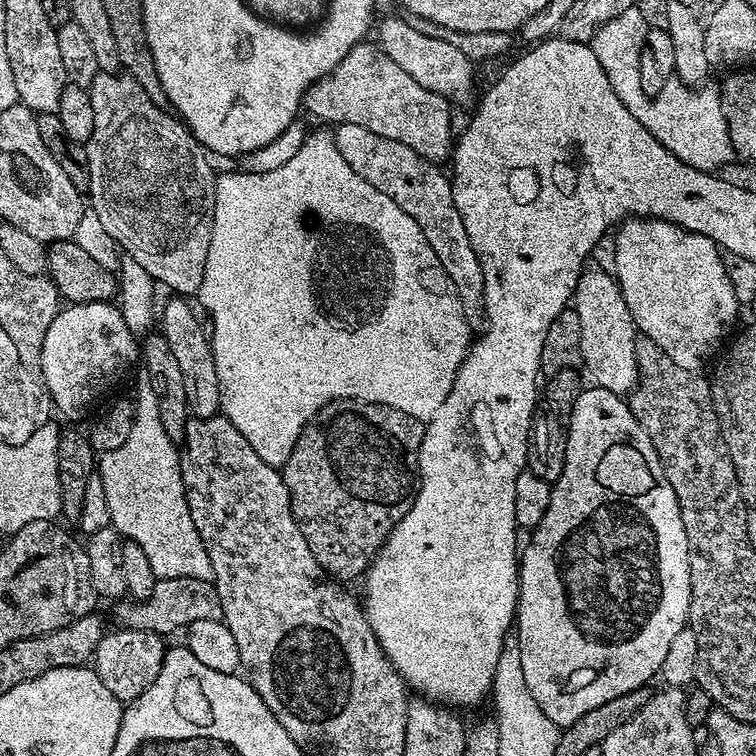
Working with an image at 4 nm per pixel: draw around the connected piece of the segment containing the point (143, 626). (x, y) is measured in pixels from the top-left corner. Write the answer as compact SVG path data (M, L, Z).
M202 578L157 580L150 598L139 602L128 598L117 603L115 608L117 625L120 628L146 630L147 632L159 632L161 634L176 632L179 628L180 631L187 630L194 622L224 619L222 602L218 598L216 585L211 580L203 580Z

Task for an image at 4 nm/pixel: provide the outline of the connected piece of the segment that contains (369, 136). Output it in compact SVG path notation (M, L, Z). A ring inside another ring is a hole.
M338 124L335 125L334 135L342 158L350 162L350 170L354 170L358 178L366 178L366 182L370 182L374 190L382 190L386 198L394 198L394 202L398 202L398 206L402 206L402 210L406 210L410 218L421 224L426 242L430 242L430 250L438 254L442 270L446 270L450 282L454 282L469 329L483 329L486 323L484 275L474 254L474 246L470 246L470 234L466 234L466 226L462 226L458 206L454 206L451 179L445 173L443 176L441 169L431 160L414 154L410 146L402 146L402 142L382 138L362 126Z

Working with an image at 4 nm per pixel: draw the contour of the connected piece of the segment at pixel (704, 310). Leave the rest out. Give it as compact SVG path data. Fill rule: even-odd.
M659 218L625 219L615 229L615 236L616 249L612 252L611 267L620 284L622 298L626 298L626 306L630 306L630 314L636 321L639 335L648 336L655 344L662 346L674 366L700 372L703 364L708 359L711 361L721 351L722 345L729 339L728 331L731 330L736 315L742 312L736 291L728 277L728 264L723 260L725 257L720 245L708 236L694 234L677 224L671 224L669 220Z

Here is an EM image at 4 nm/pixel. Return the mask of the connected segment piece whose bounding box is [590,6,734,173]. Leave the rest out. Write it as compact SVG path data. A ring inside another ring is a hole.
M633 6L602 25L590 43L598 62L602 62L606 78L610 78L610 86L614 86L614 94L622 98L622 106L626 106L626 110L630 110L630 114L634 114L634 118L638 118L638 122L642 122L642 126L646 126L646 130L650 130L650 134L654 134L674 158L686 166L715 173L723 166L724 160L734 156L721 93L709 86L689 86L673 78L662 86L657 96L646 95L642 90L640 50L644 47L644 33L648 29L642 14L638 14Z

